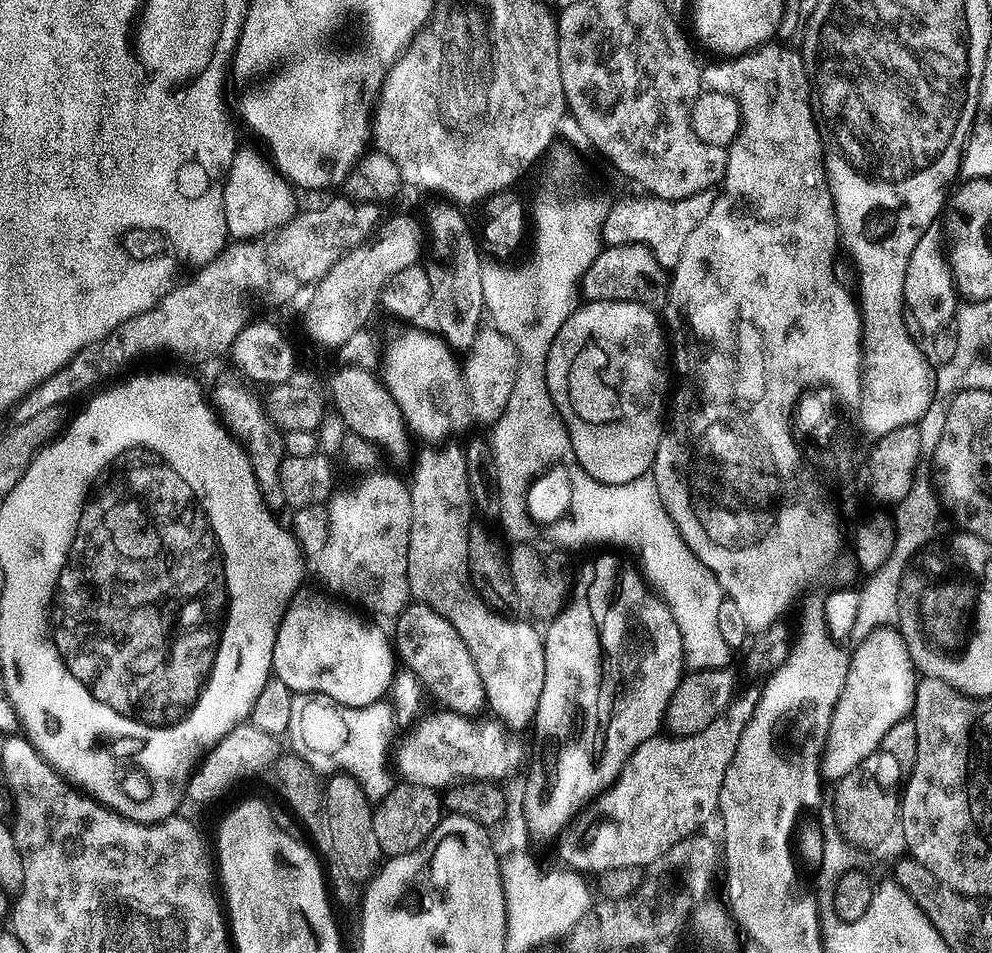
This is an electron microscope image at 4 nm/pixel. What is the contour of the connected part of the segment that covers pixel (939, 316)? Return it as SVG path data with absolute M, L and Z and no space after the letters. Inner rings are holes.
M934 226L926 230L926 234L918 238L918 246L914 246L914 250L910 253L910 262L906 262L904 306L915 313L916 321L919 321L924 334L933 334L955 321L958 293L956 284L952 280L952 272L948 269L939 227Z

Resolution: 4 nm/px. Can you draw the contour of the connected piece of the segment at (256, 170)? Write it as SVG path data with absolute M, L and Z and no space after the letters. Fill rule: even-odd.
M237 147L228 170L224 182L224 209L228 235L233 241L267 237L288 223L298 211L293 185L280 175L279 168L265 153L264 156L252 148Z

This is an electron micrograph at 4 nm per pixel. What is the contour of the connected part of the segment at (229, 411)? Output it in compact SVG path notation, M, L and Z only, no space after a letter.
M228 380L225 384L220 384L210 392L210 403L220 423L227 428L229 434L244 448L244 453L248 456L250 466L254 470L254 478L258 482L258 490L262 494L264 504L273 514L280 514L285 511L286 505L282 494L282 478L280 477L280 467L286 455L284 450L284 437L281 429L268 417L261 399L255 396L248 388L243 388L240 384Z

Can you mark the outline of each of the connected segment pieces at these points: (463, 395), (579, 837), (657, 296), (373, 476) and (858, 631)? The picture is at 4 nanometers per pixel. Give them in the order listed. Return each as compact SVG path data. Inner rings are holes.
M481 327L467 349L464 368L460 368L457 353L448 341L432 332L408 328L382 352L382 379L400 407L405 424L424 442L444 442L455 432L468 432L471 428L487 429L500 417L506 402L510 402L510 390L514 390L518 368L514 346L498 329Z
M752 688L741 696L739 693L727 712L698 734L657 734L642 742L614 783L596 798L590 811L576 817L559 839L560 856L568 863L565 865L581 874L599 874L618 866L643 869L654 858L666 854L670 846L699 833L717 811L722 778L726 778L738 738L754 712L758 692Z
M645 244L607 245L601 247L598 258L590 262L582 281L582 296L589 300L621 300L638 302L653 310L663 309L668 301L668 282L670 276L659 264L658 258Z
M374 471L361 475L361 480L345 488L337 487L328 497L328 537L326 546L314 557L314 564L317 578L329 593L337 592L332 594L345 596L340 597L345 601L353 600L348 601L353 605L361 604L365 613L395 618L410 603L408 547L412 493L405 481L403 484L388 472Z
M920 459L915 466L912 486L906 497L902 498L892 514L893 528L895 530L895 544L890 557L871 573L864 586L858 590L857 610L851 637L855 641L867 639L876 628L884 625L893 625L897 616L897 590L908 561L911 561L927 544L931 538L938 520L940 511L939 497L935 492L935 485L931 479L931 463L927 459Z

